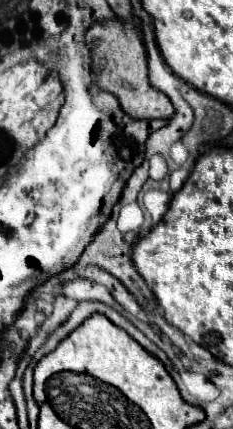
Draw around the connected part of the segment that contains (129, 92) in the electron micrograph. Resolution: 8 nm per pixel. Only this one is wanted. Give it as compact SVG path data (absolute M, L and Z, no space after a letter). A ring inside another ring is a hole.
M127 19L95 21L85 31L85 47L91 51L93 69L97 71L95 85L117 95L123 111L135 119L169 119L175 109L165 93L155 89L147 77L147 53L135 25Z

